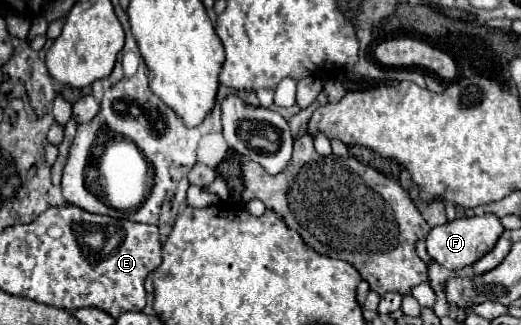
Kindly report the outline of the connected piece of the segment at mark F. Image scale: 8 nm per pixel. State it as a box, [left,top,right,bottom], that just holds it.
[426,213,504,271]

